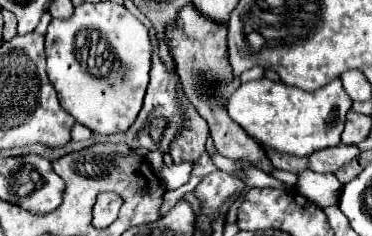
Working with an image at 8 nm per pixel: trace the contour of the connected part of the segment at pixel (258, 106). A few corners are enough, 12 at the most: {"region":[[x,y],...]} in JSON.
{"region":[[267,78],[241,84],[229,116],[293,156],[341,144],[351,98]]}

